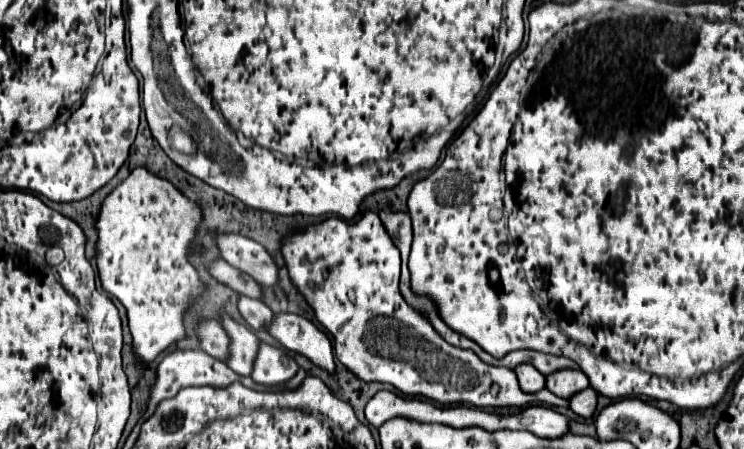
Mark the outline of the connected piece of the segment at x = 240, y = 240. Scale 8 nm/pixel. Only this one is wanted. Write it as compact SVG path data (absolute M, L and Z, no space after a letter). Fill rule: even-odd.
M222 234L218 236L218 248L230 266L250 274L258 284L278 282L278 266L258 242L238 234Z

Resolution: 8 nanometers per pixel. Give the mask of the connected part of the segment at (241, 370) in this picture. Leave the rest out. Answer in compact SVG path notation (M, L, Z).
M222 312L222 326L228 332L232 344L230 344L230 358L228 366L238 372L240 376L252 374L252 362L256 360L256 352L260 348L260 340L254 332L250 332L246 326L234 322L228 314Z

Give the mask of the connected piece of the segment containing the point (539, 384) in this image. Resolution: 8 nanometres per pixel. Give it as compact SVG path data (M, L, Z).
M522 364L522 366L518 366L514 372L516 372L518 382L520 382L520 388L522 388L524 392L540 392L540 390L546 388L546 384L544 384L544 374L540 374L534 366Z

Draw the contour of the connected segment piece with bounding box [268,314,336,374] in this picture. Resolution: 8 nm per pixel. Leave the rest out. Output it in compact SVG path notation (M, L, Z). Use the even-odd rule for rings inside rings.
M274 314L274 322L268 332L288 350L306 356L318 368L328 374L336 374L334 348L324 330L296 314Z

